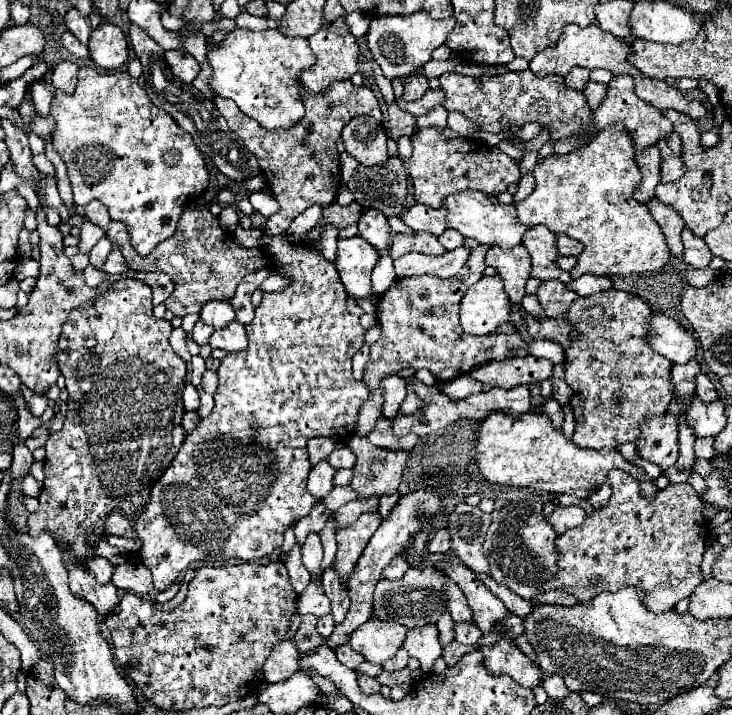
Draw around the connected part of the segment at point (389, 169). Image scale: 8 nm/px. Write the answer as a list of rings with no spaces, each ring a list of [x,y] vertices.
[[[390,156],[386,164],[378,166],[358,166],[348,182],[350,192],[354,194],[356,202],[360,202],[364,208],[376,208],[384,212],[386,216],[402,216],[404,210],[408,210],[414,200],[414,190],[412,190],[412,178],[408,174],[408,162],[402,160],[400,156]]]

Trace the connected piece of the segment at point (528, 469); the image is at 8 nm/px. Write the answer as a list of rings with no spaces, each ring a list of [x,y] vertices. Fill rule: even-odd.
[[[492,412],[480,426],[478,440],[478,466],[488,482],[502,486],[530,486],[540,492],[572,494],[576,498],[588,498],[608,480],[612,468],[624,470],[640,482],[640,494],[654,498],[658,492],[656,482],[636,464],[628,464],[616,448],[610,452],[596,452],[576,446],[562,428],[556,428],[548,414],[528,412],[522,416],[510,416],[506,412]]]

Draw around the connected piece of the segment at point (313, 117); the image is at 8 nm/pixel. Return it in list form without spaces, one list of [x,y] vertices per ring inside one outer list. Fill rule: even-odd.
[[[340,80],[332,82],[332,86],[326,88],[326,92],[322,94],[314,94],[302,84],[300,88],[300,98],[306,108],[304,118],[296,126],[278,130],[260,126],[256,120],[248,118],[232,100],[224,100],[220,96],[214,96],[212,100],[218,112],[226,118],[230,130],[244,140],[246,148],[252,154],[256,154],[258,166],[266,178],[266,186],[280,204],[280,210],[272,214],[264,226],[266,234],[270,236],[286,234],[292,220],[312,204],[328,206],[334,202],[340,188],[340,154],[336,150],[336,140],[342,128],[354,116],[362,114],[376,118],[376,122],[382,122],[380,104],[374,92],[366,86],[354,86],[350,80]]]

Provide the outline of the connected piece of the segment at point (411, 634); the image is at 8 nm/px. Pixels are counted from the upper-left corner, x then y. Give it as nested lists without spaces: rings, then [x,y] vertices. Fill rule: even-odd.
[[[424,624],[408,630],[404,640],[404,650],[420,662],[420,670],[432,672],[432,664],[442,654],[442,646],[438,642],[436,624]]]

